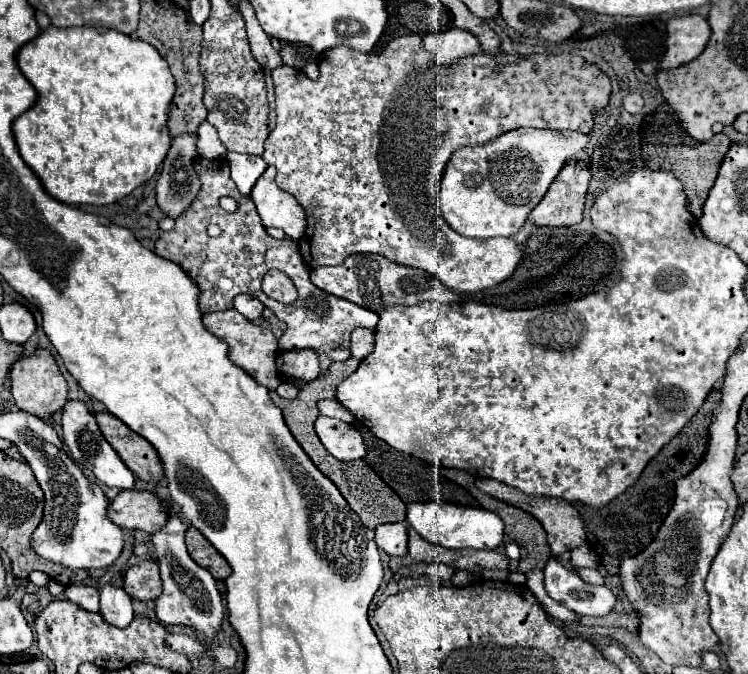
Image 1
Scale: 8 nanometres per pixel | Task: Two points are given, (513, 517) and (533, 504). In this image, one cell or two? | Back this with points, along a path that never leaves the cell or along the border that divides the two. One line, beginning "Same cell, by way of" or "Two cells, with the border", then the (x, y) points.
Two cells, with the border (476, 478), (475, 485), (482, 492), (529, 512), (542, 523), (547, 534), (547, 544), (550, 547), (551, 555)

